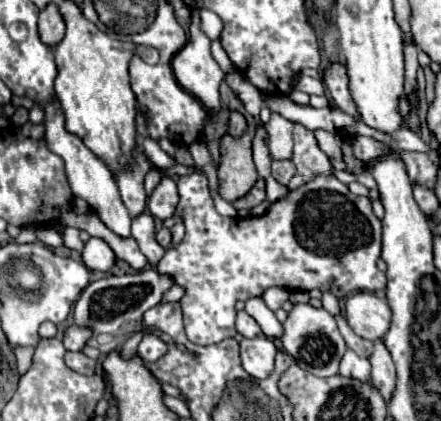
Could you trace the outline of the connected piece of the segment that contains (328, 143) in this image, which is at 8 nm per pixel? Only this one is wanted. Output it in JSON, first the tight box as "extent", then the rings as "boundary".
{"extent":[314,130,344,170],"boundary":[[[314,130],[314,136],[318,140],[318,148],[322,148],[322,152],[330,158],[330,162],[334,164],[336,170],[344,170],[344,160],[342,160],[342,150],[340,150],[340,138],[332,132],[326,130]]]}

